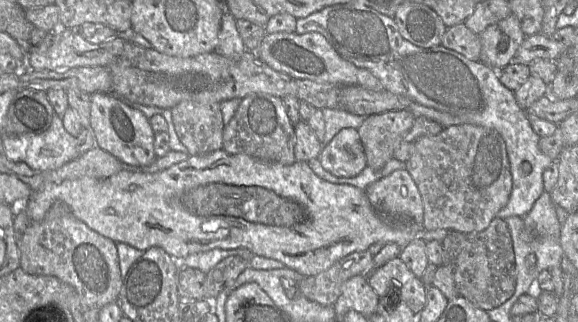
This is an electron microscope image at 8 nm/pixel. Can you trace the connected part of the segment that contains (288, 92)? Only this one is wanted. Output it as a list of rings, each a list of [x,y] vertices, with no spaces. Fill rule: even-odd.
[[[126,42],[122,53],[108,66],[112,77],[112,95],[122,96],[133,103],[171,109],[182,101],[198,104],[221,103],[230,99],[243,99],[254,93],[275,97],[294,97],[316,109],[338,109],[342,87],[296,79],[275,71],[247,50],[239,58],[225,58],[216,53],[199,54],[194,57],[165,55],[154,48],[142,48]]]

